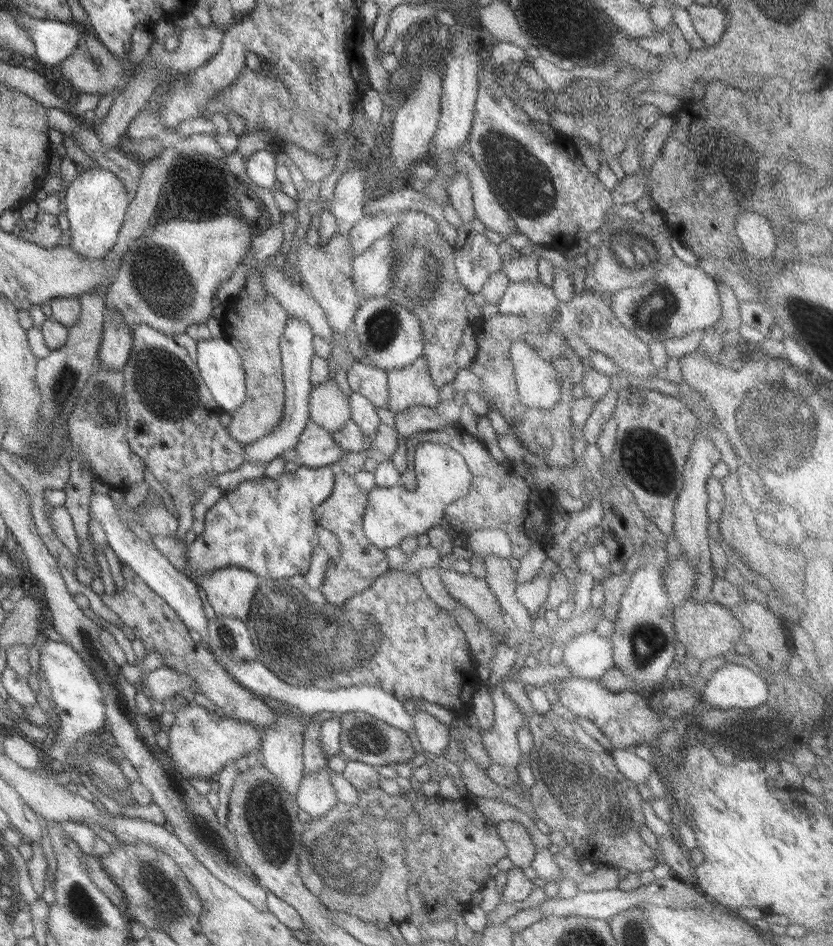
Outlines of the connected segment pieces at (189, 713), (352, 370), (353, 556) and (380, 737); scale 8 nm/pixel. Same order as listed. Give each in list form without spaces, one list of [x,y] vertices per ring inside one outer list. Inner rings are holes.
[[[191,702],[184,709],[175,711],[173,707],[173,723],[166,730],[168,736],[167,756],[177,770],[185,778],[209,780],[215,772],[219,772],[229,761],[246,757],[252,750],[260,748],[264,735],[261,729],[252,724],[222,716],[218,711],[211,712]]]
[[[354,362],[346,370],[350,392],[360,394],[375,409],[387,405],[386,372],[369,364]]]
[[[336,470],[332,491],[314,508],[313,514],[319,527],[332,532],[339,546],[339,557],[329,559],[323,583],[317,588],[324,596],[325,604],[340,605],[354,594],[363,592],[372,582],[389,569],[383,551],[374,548],[362,531],[362,516],[367,495],[357,485],[348,472]]]
[[[349,712],[338,716],[340,724],[339,751],[346,761],[356,761],[371,767],[407,763],[415,756],[408,736],[399,729],[361,712]]]

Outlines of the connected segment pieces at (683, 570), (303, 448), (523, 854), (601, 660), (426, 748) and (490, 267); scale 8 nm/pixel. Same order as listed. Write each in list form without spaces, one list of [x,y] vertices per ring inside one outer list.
[[[681,554],[677,560],[668,561],[662,574],[663,586],[673,611],[673,608],[690,598],[694,589],[695,573]]]
[[[313,422],[305,425],[294,449],[297,452],[296,462],[309,468],[331,466],[347,454],[336,445],[332,433],[323,430]]]
[[[514,821],[498,822],[495,823],[495,832],[505,845],[506,857],[512,862],[512,866],[527,868],[536,850],[523,824]]]
[[[595,630],[570,637],[562,644],[559,662],[564,664],[575,678],[598,680],[606,670],[614,666],[610,640],[606,637],[600,637]]]
[[[416,710],[412,717],[413,730],[423,749],[422,753],[429,758],[437,759],[445,751],[450,736],[448,725],[441,724],[424,710]]]
[[[469,222],[456,228],[456,234],[452,247],[457,281],[469,294],[479,293],[485,280],[501,270],[497,247],[475,232]]]

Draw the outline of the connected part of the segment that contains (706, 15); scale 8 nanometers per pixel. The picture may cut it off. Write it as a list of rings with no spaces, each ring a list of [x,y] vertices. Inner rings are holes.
[[[696,3],[689,4],[686,10],[693,30],[695,30],[700,40],[703,41],[704,45],[702,48],[706,49],[713,46],[726,28],[723,15],[711,6]]]

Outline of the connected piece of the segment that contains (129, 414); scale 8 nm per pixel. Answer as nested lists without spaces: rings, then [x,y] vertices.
[[[135,325],[131,333],[131,350],[120,373],[126,408],[124,437],[127,446],[147,467],[148,478],[170,499],[170,506],[178,522],[175,536],[180,541],[186,541],[192,536],[193,505],[208,487],[208,478],[239,468],[244,462],[244,445],[235,442],[226,428],[219,424],[219,417],[224,412],[215,406],[198,368],[195,368],[195,352],[187,352],[170,336],[149,326]]]

